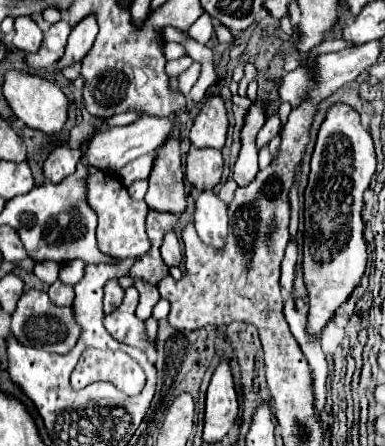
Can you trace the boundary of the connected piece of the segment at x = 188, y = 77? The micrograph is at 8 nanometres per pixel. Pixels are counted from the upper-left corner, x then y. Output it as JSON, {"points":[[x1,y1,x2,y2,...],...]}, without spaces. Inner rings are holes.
{"points":[[193,63,185,73,179,75,179,85,181,85,181,93,183,93,183,95,189,95,191,87,193,87,195,81,199,79,199,71,201,71,201,65,199,65,199,63]]}

